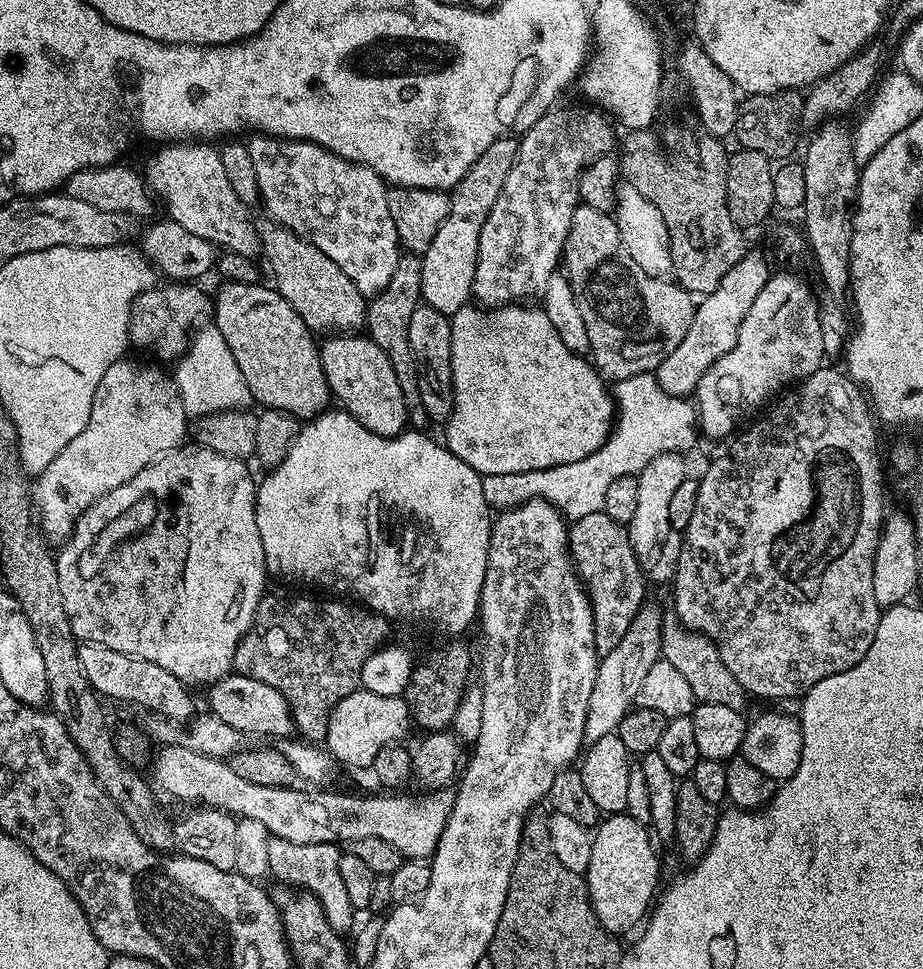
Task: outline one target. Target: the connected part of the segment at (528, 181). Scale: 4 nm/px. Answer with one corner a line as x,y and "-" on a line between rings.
557,110
541,115
535,124
527,129
528,137
518,144
516,161
506,178
502,194
494,204
487,222
483,226
478,244
476,273
472,283
472,295
484,306
507,306
513,302
524,302
527,296
539,297
550,278
557,271
560,251
570,240
573,231
572,219
576,216
576,204
581,203
580,181
585,172
603,156
613,150
616,136
612,133
609,117
603,111

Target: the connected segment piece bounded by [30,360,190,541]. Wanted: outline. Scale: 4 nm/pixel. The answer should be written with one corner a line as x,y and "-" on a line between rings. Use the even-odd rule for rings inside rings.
117,361
106,374
102,374
102,382
98,382
98,390
94,390
86,430
82,430
82,434
78,434
78,438
74,438
74,442
70,442
70,446
66,446
66,450
62,450
62,454
58,454
58,458
54,458
54,462
35,477
36,485
31,485
34,520
49,541
66,539
75,530
76,519
87,508
91,509
118,486
130,482
130,478
138,475
143,468
156,464
185,443
184,431
188,428
190,417
182,406
177,385
171,384
156,368
125,362

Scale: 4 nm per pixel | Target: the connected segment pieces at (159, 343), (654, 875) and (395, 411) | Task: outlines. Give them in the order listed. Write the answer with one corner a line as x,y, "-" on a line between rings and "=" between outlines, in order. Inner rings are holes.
172,282
167,286
169,288
162,288
158,292
143,291
133,301
132,314
128,316
128,339
133,349
141,348
142,351
149,352
160,360
176,362
185,349
185,340
189,334
201,323
199,320
207,312
209,315
210,296
202,289
196,288
200,286
193,286
188,282
=
627,814
609,815
595,829
586,873
588,900
598,922
608,932
628,932
649,915
661,887
660,860
655,846
649,829
=
349,337
345,344
332,344
323,349
322,359
324,373
328,379
328,391
333,397
340,399
339,407
352,415
373,437
396,436
405,427
409,427
408,405
404,402
402,388
398,386
398,378
390,366
390,358
376,344
375,339
358,341
357,337

